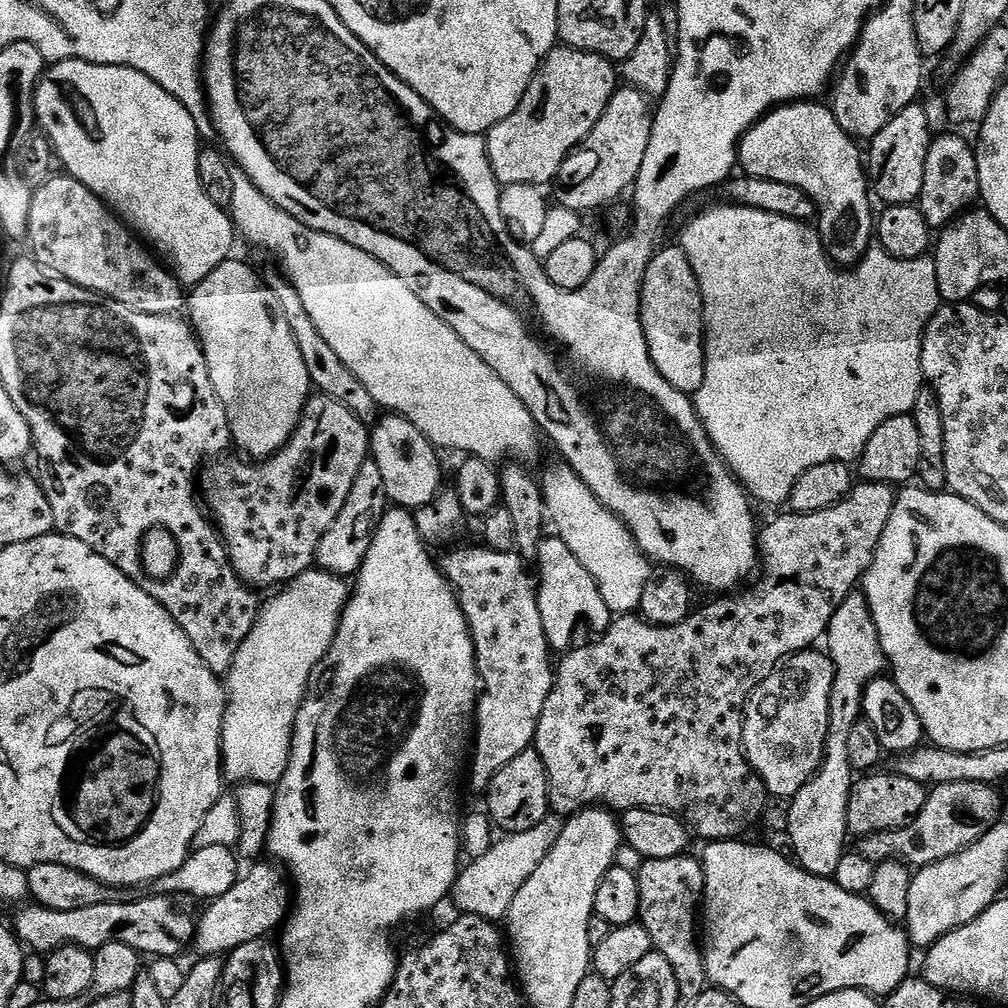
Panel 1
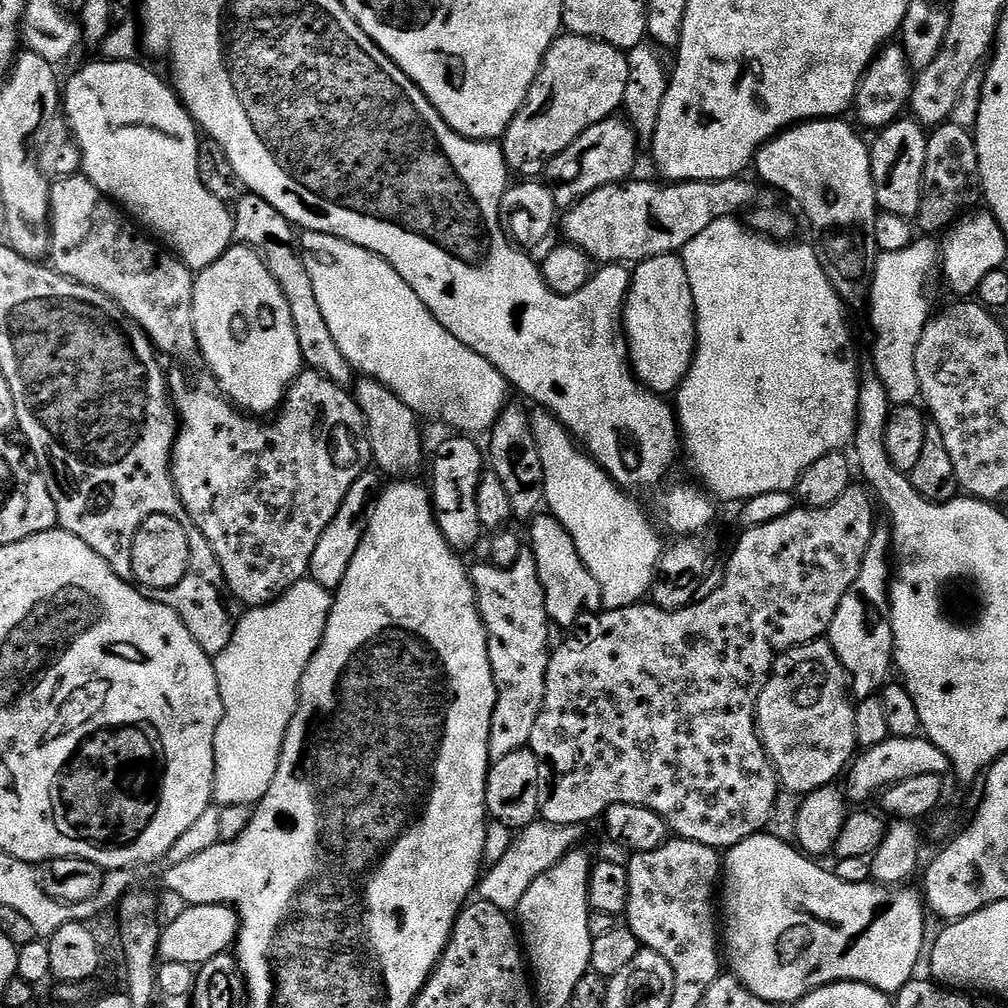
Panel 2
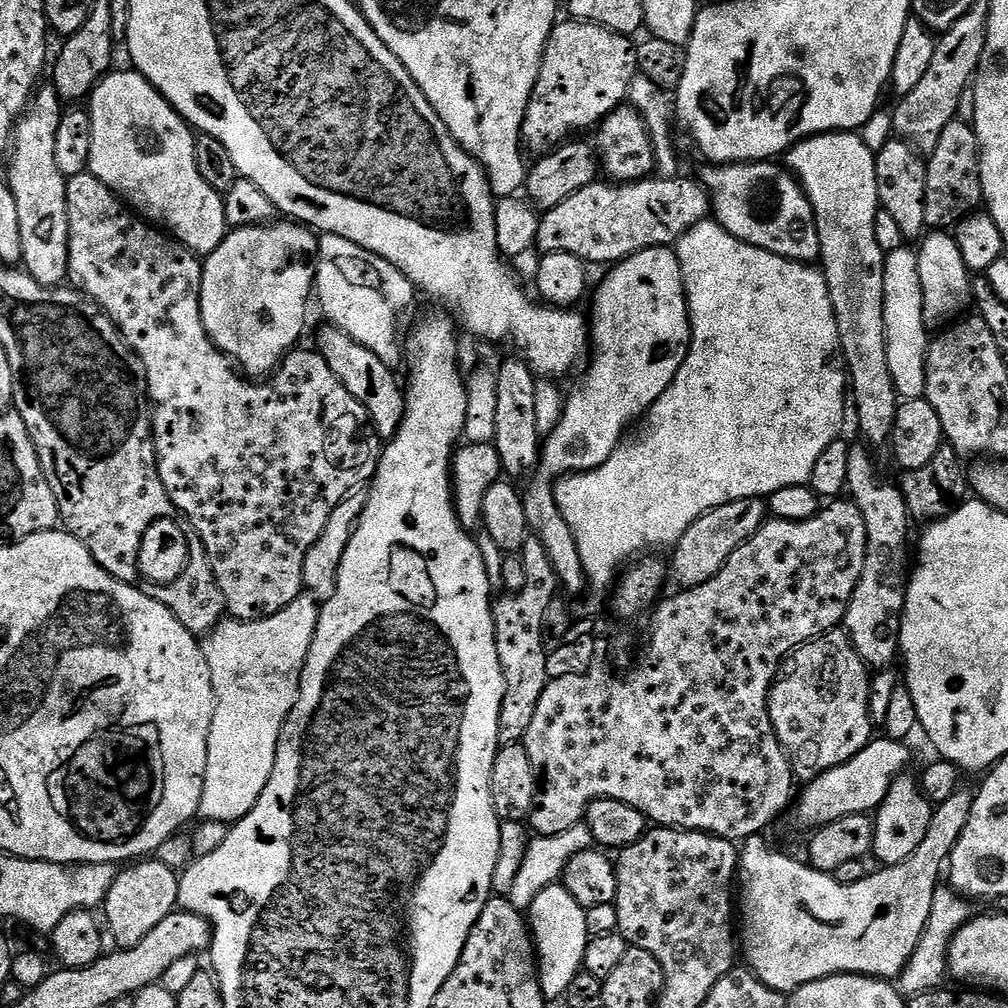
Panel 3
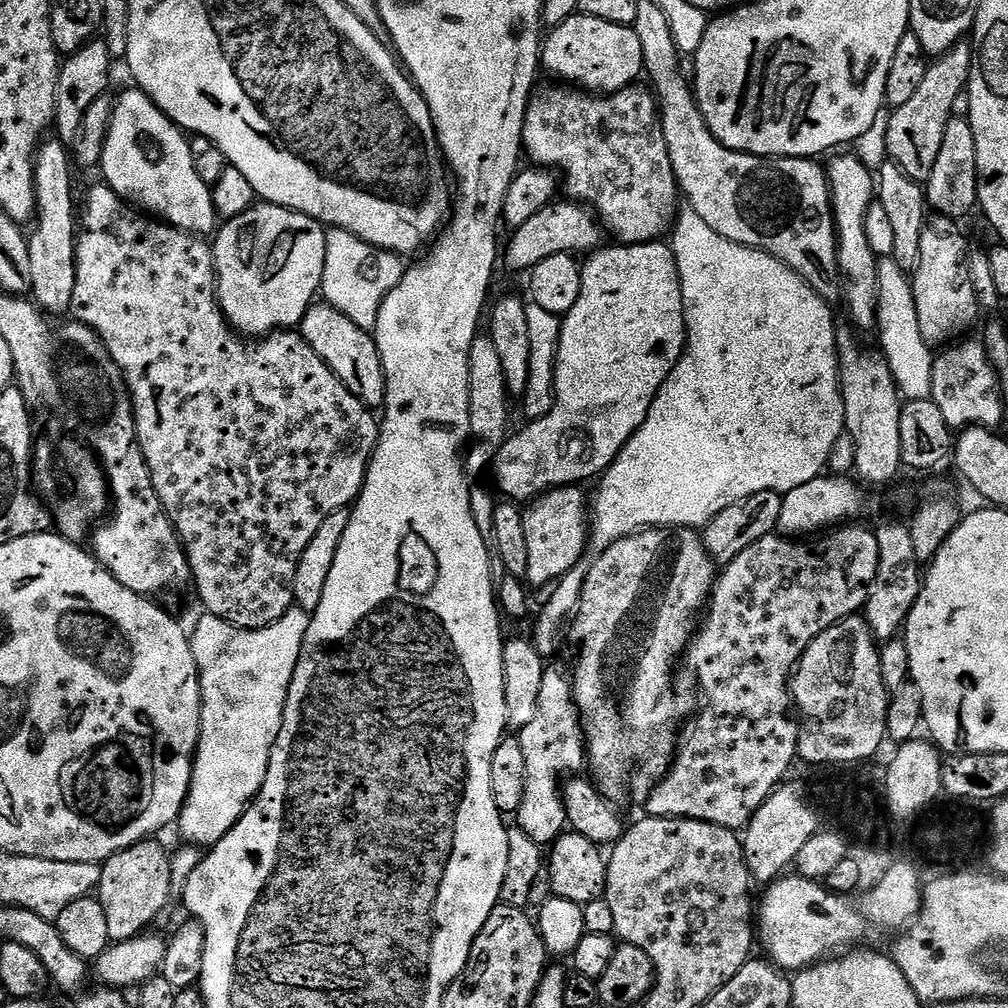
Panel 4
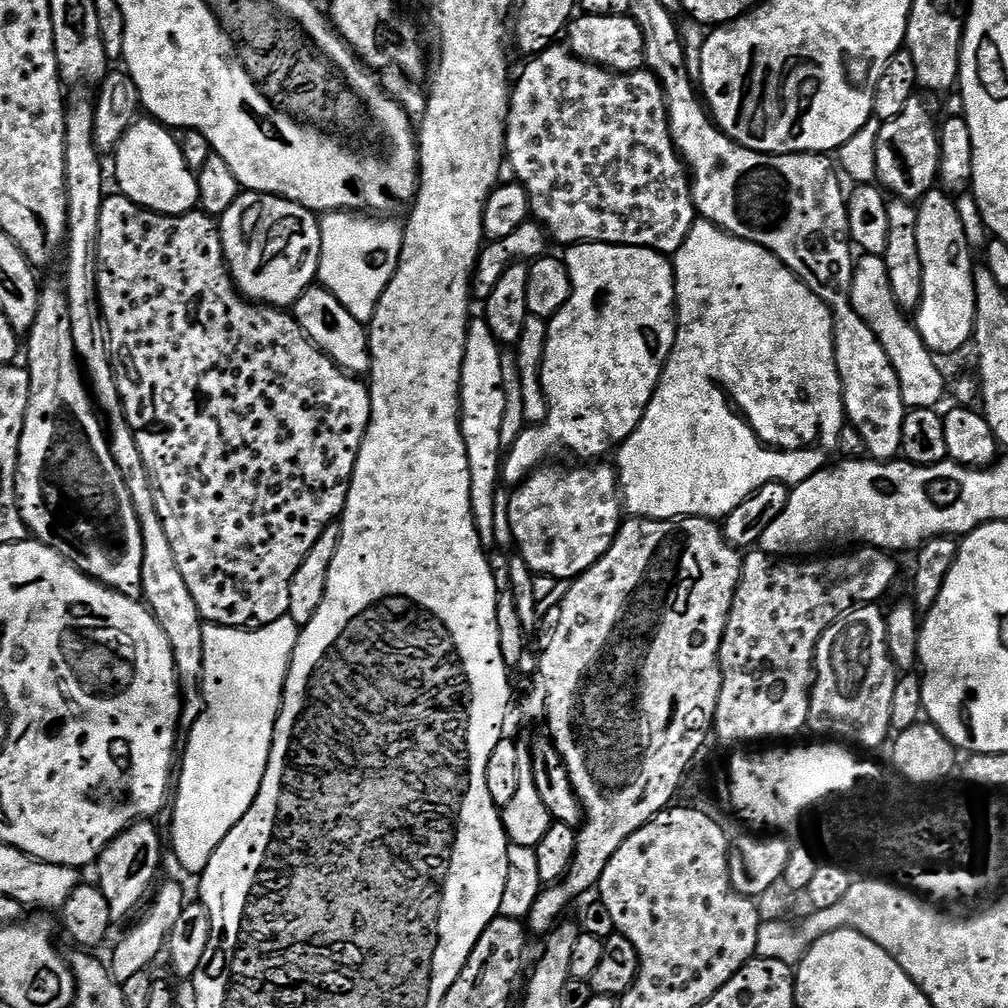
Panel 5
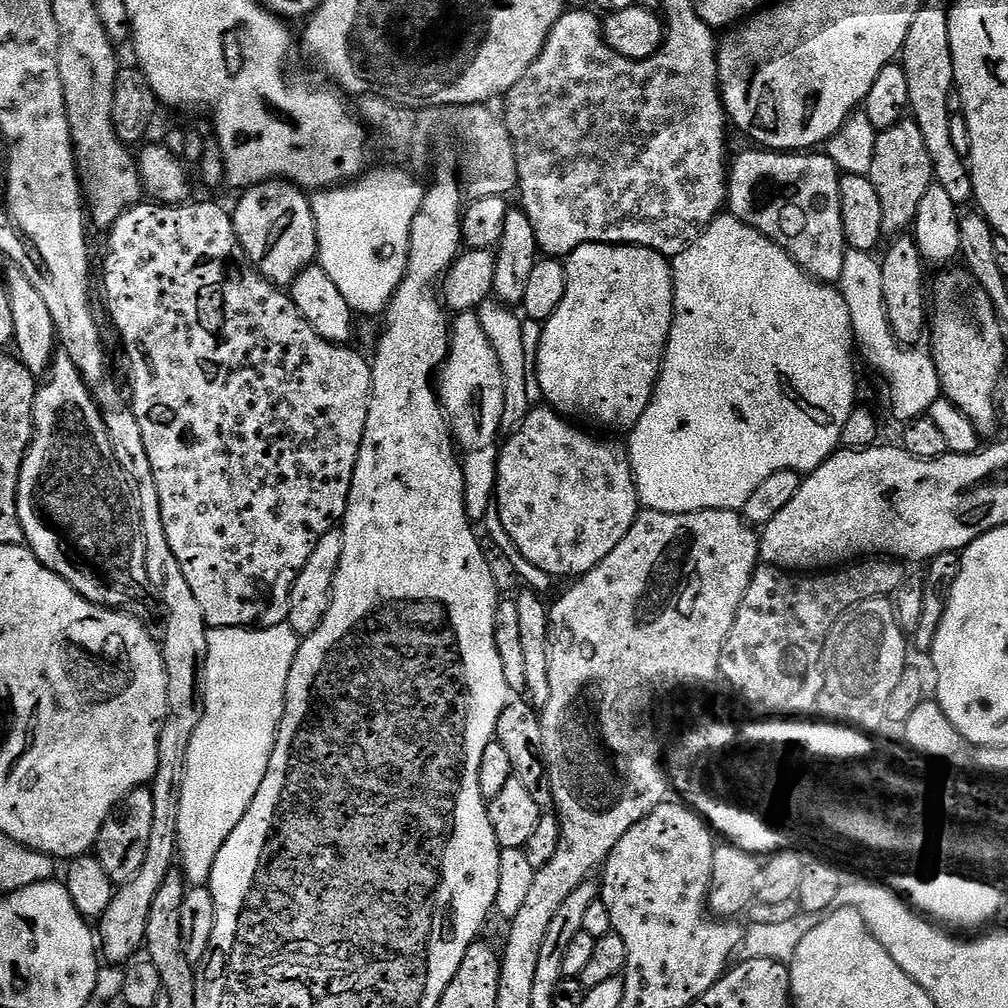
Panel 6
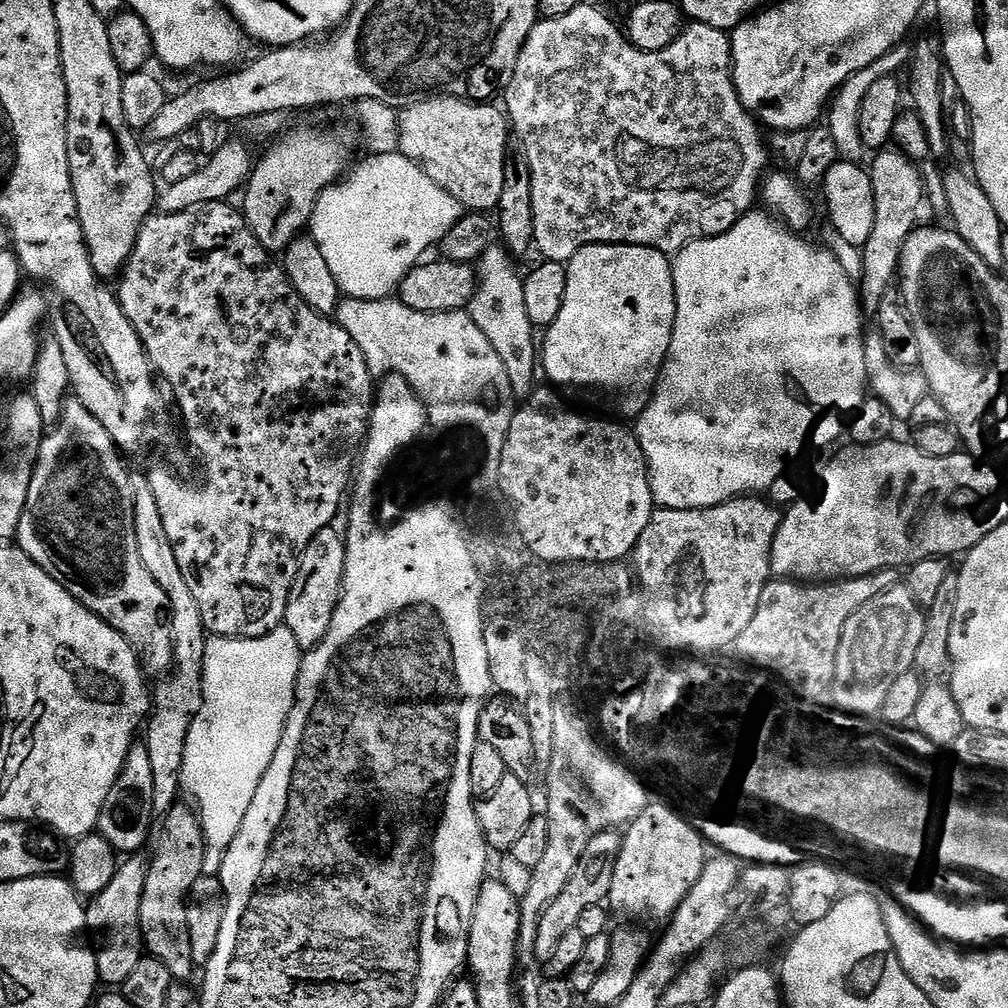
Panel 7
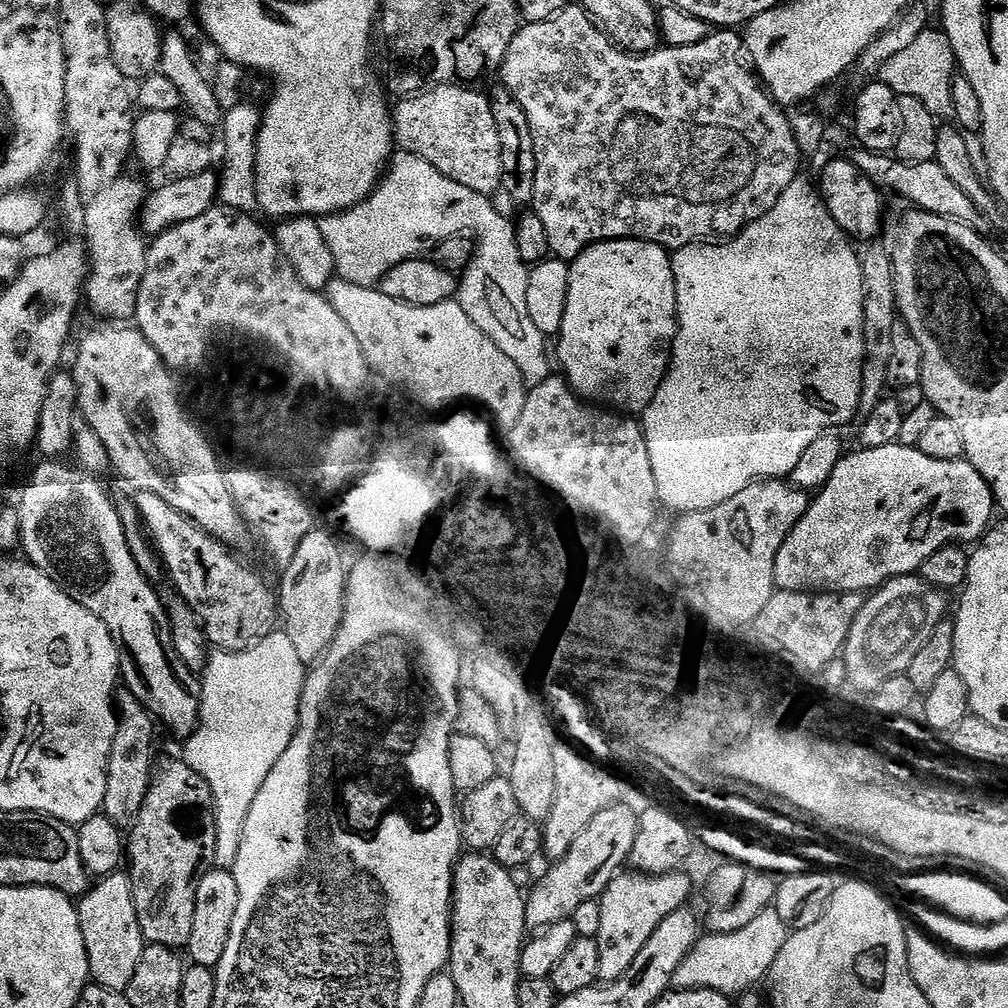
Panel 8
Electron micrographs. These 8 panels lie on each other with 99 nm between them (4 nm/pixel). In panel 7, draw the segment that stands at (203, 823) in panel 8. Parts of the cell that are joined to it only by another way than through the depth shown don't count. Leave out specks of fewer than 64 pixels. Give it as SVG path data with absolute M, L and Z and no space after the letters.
M177 802L168 812L163 813L164 825L161 828L159 825L151 841L152 856L148 860L140 907L140 933L147 955L162 962L162 966L170 970L176 982L191 981L192 971L198 968L190 954L186 906L194 882L198 882L198 878L204 875L204 835L200 818L187 803L183 803Z

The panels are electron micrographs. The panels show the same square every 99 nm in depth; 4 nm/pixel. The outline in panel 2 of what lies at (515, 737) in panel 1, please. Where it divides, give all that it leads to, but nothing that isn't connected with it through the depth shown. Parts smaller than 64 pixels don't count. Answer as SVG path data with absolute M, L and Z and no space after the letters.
M525 550L514 566L487 571L473 571L471 578L476 587L476 604L488 635L490 666L496 683L488 759L504 762L512 757L514 750L528 747L530 734L534 734L534 722L538 722L538 714L546 698L550 621L546 610L546 594L542 590L538 566L531 550Z

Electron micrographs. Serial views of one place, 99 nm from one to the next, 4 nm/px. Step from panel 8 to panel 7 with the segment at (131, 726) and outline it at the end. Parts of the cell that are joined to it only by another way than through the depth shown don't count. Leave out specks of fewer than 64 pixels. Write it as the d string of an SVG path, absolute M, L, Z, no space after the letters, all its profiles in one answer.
M137 742L126 754L126 762L114 786L110 786L106 802L102 802L102 810L96 823L98 835L106 838L106 842L118 854L139 853L140 847L144 843L145 847L153 835L152 816L154 817L154 773L150 767L150 754L146 746L143 742Z

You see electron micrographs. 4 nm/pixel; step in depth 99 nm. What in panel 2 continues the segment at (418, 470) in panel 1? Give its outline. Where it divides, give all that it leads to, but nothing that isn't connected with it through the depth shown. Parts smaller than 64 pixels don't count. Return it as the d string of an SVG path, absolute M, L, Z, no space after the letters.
M374 378L361 379L361 384L357 383L354 388L354 395L357 406L362 410L364 421L368 427L368 437L370 438L370 446L372 447L372 458L375 467L379 469L385 477L388 478L408 478L420 468L420 463L425 463L426 452L424 456L424 440L420 437L420 424L417 414L414 410L410 410L410 406L406 406L406 402L402 402L402 398L398 398L388 387L382 382L378 382Z

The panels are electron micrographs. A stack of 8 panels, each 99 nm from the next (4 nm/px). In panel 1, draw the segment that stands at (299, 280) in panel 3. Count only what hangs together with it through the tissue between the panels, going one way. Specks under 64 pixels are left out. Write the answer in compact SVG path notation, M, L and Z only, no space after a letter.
M236 259L222 261L214 274L191 289L186 316L204 352L214 394L226 409L232 444L259 462L286 446L313 386L274 294L262 276Z

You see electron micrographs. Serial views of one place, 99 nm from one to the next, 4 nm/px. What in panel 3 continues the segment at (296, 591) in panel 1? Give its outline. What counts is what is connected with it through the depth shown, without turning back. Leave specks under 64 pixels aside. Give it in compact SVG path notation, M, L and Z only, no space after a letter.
M302 594L286 610L270 618L225 618L203 641L216 695L216 713L208 731L206 778L199 811L210 821L191 835L195 857L205 857L218 849L228 836L228 825L243 818L266 790L274 770L280 731L300 693L300 675L316 633L320 609L313 596Z

